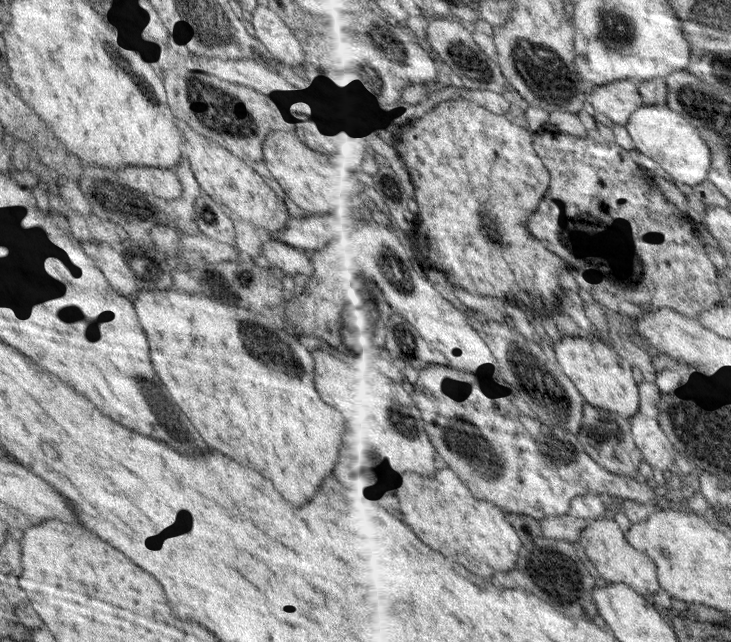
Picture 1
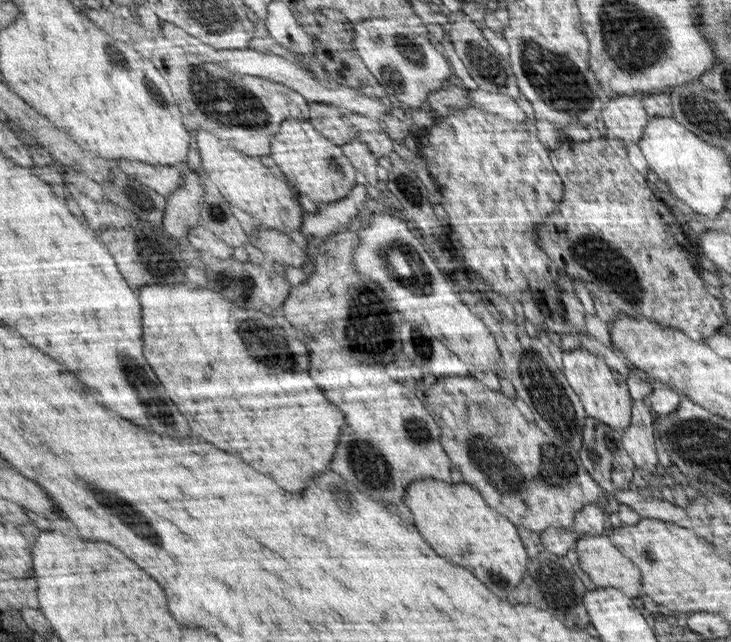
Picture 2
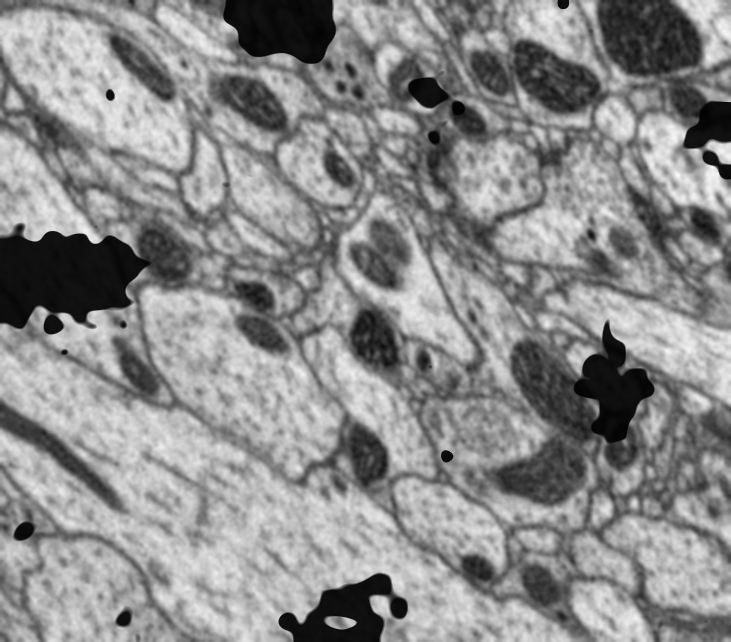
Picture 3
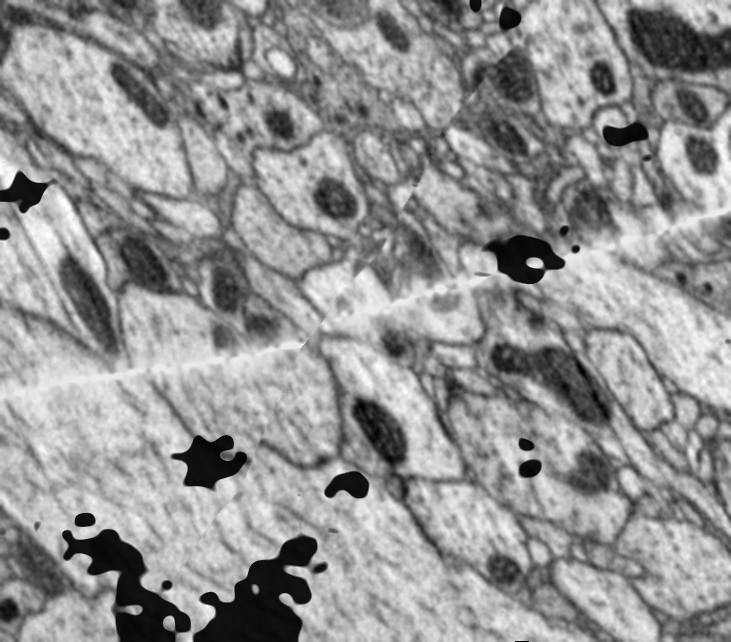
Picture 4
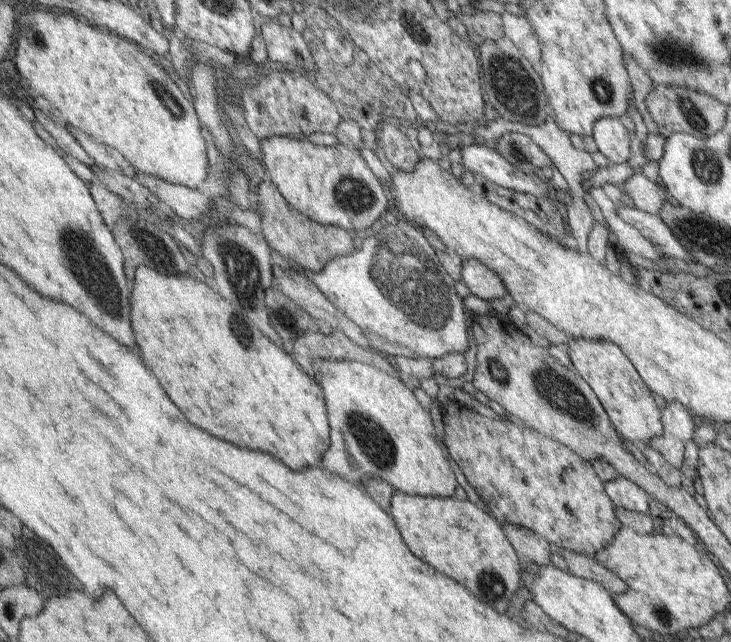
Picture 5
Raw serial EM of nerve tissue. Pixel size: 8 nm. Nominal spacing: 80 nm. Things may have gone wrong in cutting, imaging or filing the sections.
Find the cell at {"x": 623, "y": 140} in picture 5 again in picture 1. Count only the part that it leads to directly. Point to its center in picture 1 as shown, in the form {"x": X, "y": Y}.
{"x": 620, "y": 100}

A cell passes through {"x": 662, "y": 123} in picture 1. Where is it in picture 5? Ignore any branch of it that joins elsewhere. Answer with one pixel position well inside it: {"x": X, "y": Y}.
{"x": 730, "y": 178}

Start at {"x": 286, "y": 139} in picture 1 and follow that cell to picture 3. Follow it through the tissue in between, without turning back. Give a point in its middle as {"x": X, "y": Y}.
{"x": 321, "y": 165}

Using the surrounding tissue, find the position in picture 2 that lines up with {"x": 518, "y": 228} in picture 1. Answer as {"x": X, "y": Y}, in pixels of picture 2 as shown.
{"x": 536, "y": 236}

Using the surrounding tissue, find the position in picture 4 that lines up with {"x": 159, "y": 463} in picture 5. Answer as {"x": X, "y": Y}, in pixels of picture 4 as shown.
{"x": 159, "y": 471}

